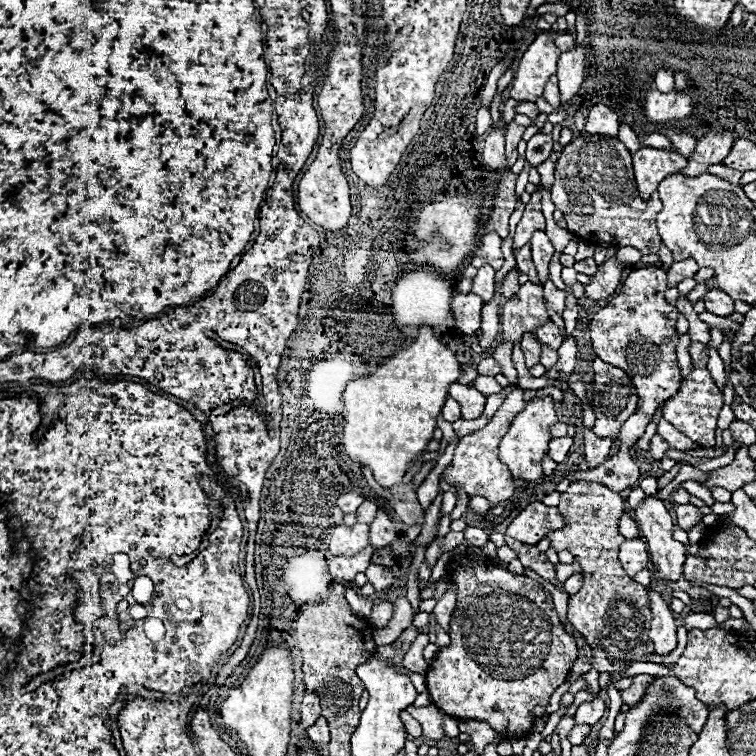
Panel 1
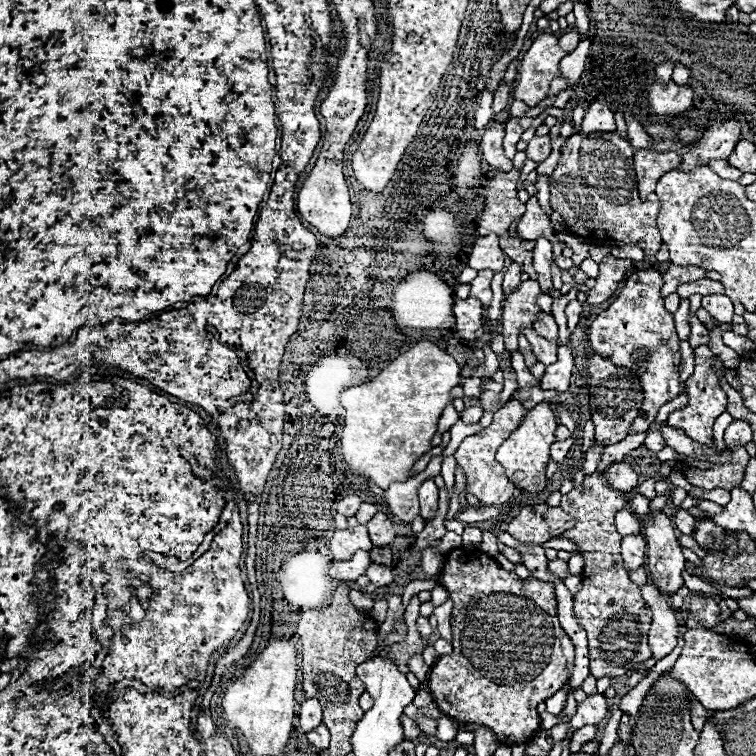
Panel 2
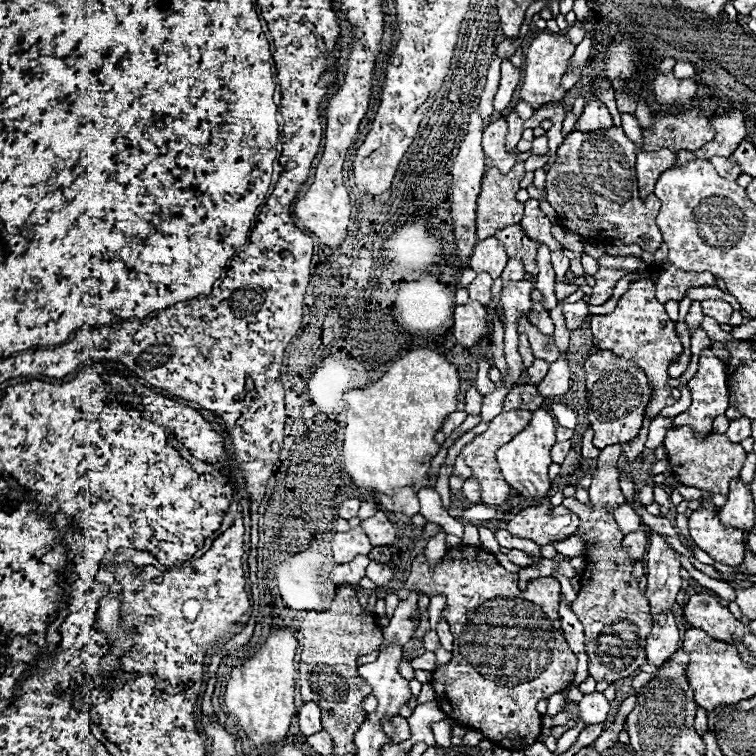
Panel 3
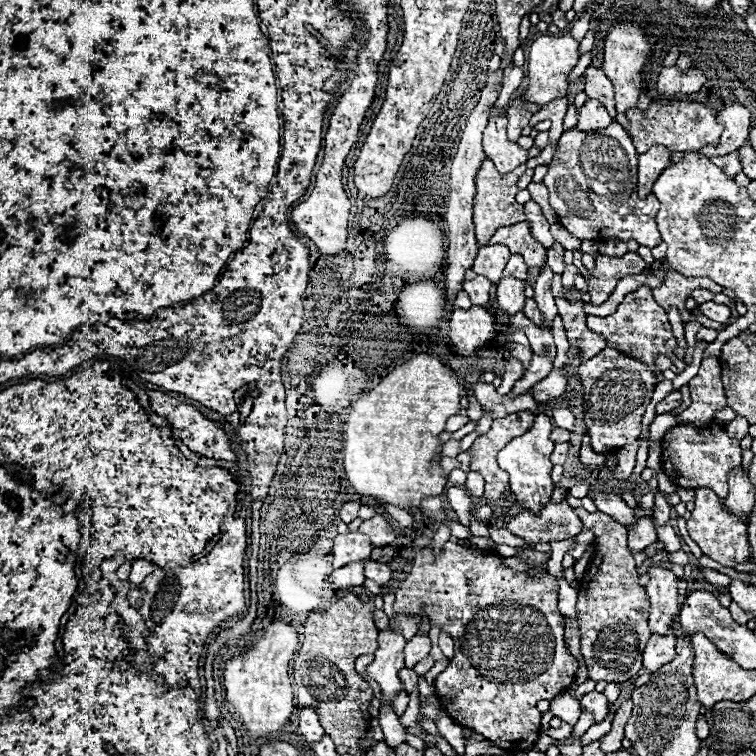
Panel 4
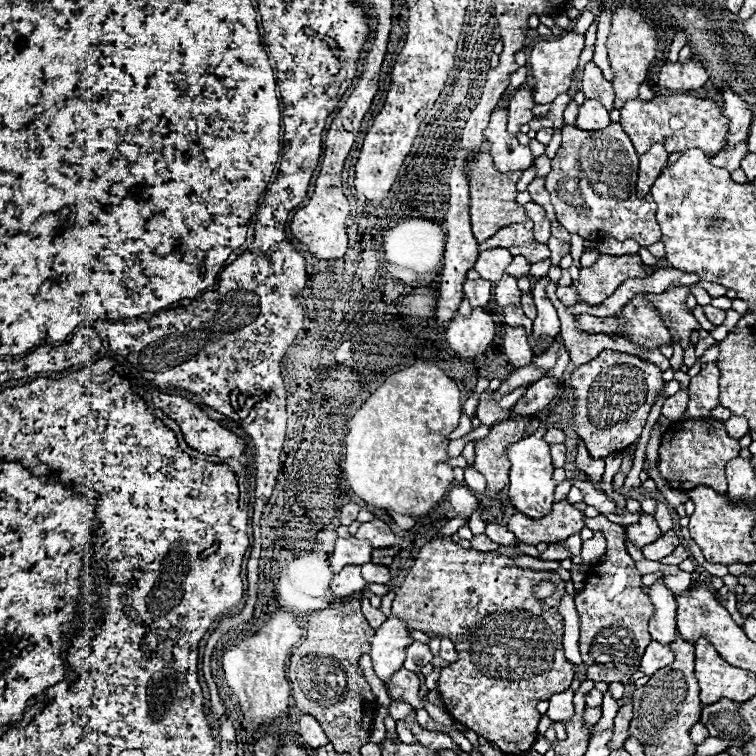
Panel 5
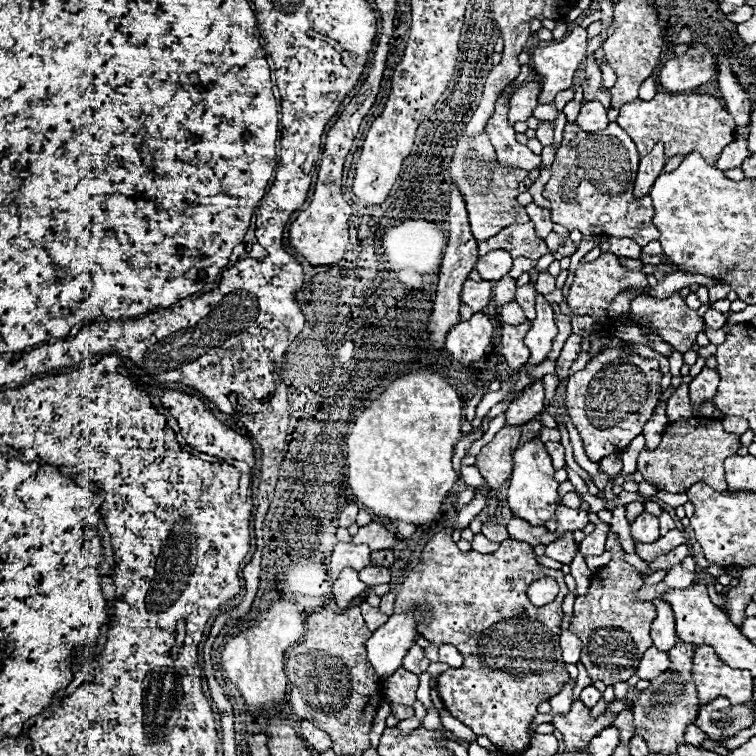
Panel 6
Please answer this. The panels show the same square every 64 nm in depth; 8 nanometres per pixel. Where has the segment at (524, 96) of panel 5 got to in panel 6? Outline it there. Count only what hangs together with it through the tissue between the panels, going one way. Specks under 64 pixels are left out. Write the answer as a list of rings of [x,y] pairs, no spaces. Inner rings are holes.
[[[540,80],[526,82],[522,88],[518,88],[510,98],[510,112],[508,120],[514,122],[526,122],[532,116],[532,110],[538,106],[538,90],[542,90]]]

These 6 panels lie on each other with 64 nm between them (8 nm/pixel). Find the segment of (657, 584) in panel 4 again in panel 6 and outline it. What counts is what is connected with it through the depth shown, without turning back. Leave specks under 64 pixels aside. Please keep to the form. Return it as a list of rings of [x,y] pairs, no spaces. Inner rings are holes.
[[[654,600],[654,606],[656,606],[658,616],[652,622],[650,636],[658,650],[668,652],[674,646],[674,642],[678,642],[678,636],[674,630],[674,614],[672,614],[672,608],[664,600]]]

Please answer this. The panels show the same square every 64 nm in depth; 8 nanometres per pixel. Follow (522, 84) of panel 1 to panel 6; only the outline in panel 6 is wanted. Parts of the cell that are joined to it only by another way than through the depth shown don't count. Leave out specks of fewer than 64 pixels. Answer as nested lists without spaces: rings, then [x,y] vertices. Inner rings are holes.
[[[578,26],[562,42],[552,42],[532,52],[536,72],[544,82],[538,98],[540,104],[554,102],[554,96],[558,92],[568,90],[572,86],[572,76],[586,56],[586,46],[588,32],[586,28]]]

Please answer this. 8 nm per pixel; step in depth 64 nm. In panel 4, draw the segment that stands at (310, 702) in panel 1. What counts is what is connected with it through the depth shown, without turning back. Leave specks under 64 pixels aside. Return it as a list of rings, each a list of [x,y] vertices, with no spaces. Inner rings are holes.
[[[312,708],[300,710],[300,734],[306,742],[318,742],[318,738],[324,738],[324,730],[318,722],[318,714]]]

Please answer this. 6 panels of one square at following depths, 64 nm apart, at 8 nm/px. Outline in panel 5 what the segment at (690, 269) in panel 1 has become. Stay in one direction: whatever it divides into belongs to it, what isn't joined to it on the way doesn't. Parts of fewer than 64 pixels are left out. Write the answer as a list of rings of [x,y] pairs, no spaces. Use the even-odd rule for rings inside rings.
[[[702,280],[702,282],[698,282],[696,286],[702,286],[712,298],[720,298],[720,296],[726,296],[726,292],[728,292],[728,288],[724,288],[724,286],[718,286],[716,282],[706,282],[706,280]],[[676,286],[664,294],[650,294],[646,300],[660,312],[664,326],[670,330],[672,342],[680,342],[682,348],[690,346],[690,334],[701,328],[699,322],[686,305],[690,286]]]

